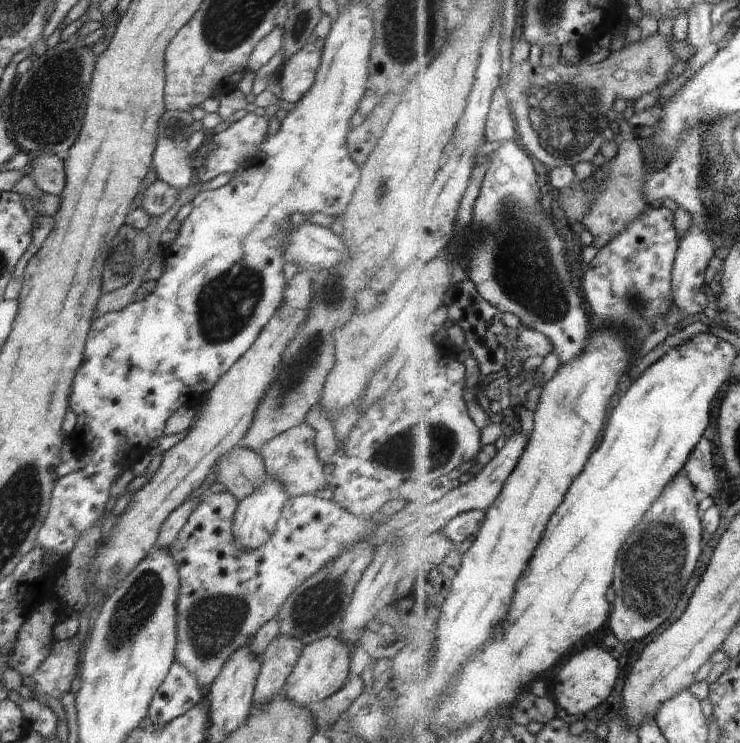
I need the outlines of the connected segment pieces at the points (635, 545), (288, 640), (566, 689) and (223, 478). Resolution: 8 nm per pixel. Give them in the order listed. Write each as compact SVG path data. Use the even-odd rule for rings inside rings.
M685 469L650 509L650 514L639 522L630 542L626 542L626 550L622 550L622 558L616 564L614 584L618 588L618 600L612 618L614 634L622 642L644 640L666 624L678 606L682 606L685 613L691 605L695 594L690 590L690 582L694 582L696 568L704 554L704 524L698 494Z
M278 635L266 647L266 650L261 656L261 669L255 684L255 693L253 694L253 702L259 705L267 701L270 697L282 692L287 678L293 673L297 660L300 658L305 644L296 637L290 635Z
M586 648L574 652L560 666L557 675L555 692L557 704L562 706L569 714L586 714L590 710L596 710L602 702L606 702L610 695L616 694L616 688L621 686L619 678L620 664L611 652L610 648Z
M242 445L222 456L216 465L217 482L224 484L238 502L254 494L267 478L261 456Z

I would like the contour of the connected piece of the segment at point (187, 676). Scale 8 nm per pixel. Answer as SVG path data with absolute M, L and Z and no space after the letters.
M175 660L148 707L146 722L163 725L182 716L203 699L205 692L196 677Z

